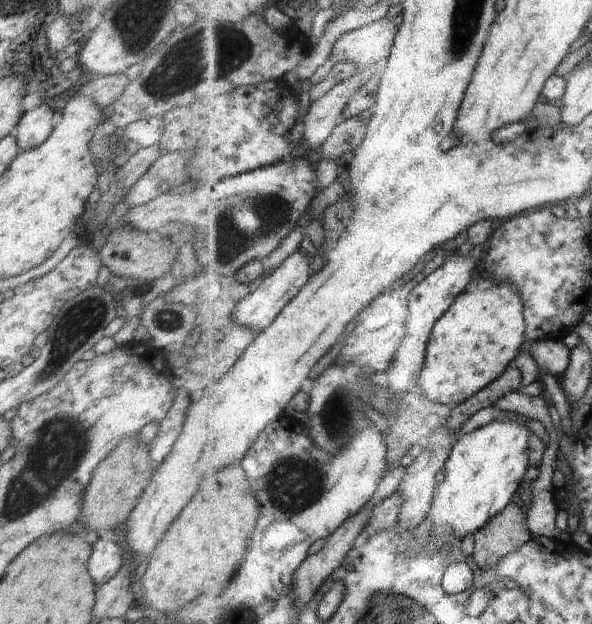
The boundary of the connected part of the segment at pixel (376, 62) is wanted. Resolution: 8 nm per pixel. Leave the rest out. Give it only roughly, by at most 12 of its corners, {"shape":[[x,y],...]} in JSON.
{"shape":[[381,19],[349,31],[330,59],[384,66],[398,30]]}

